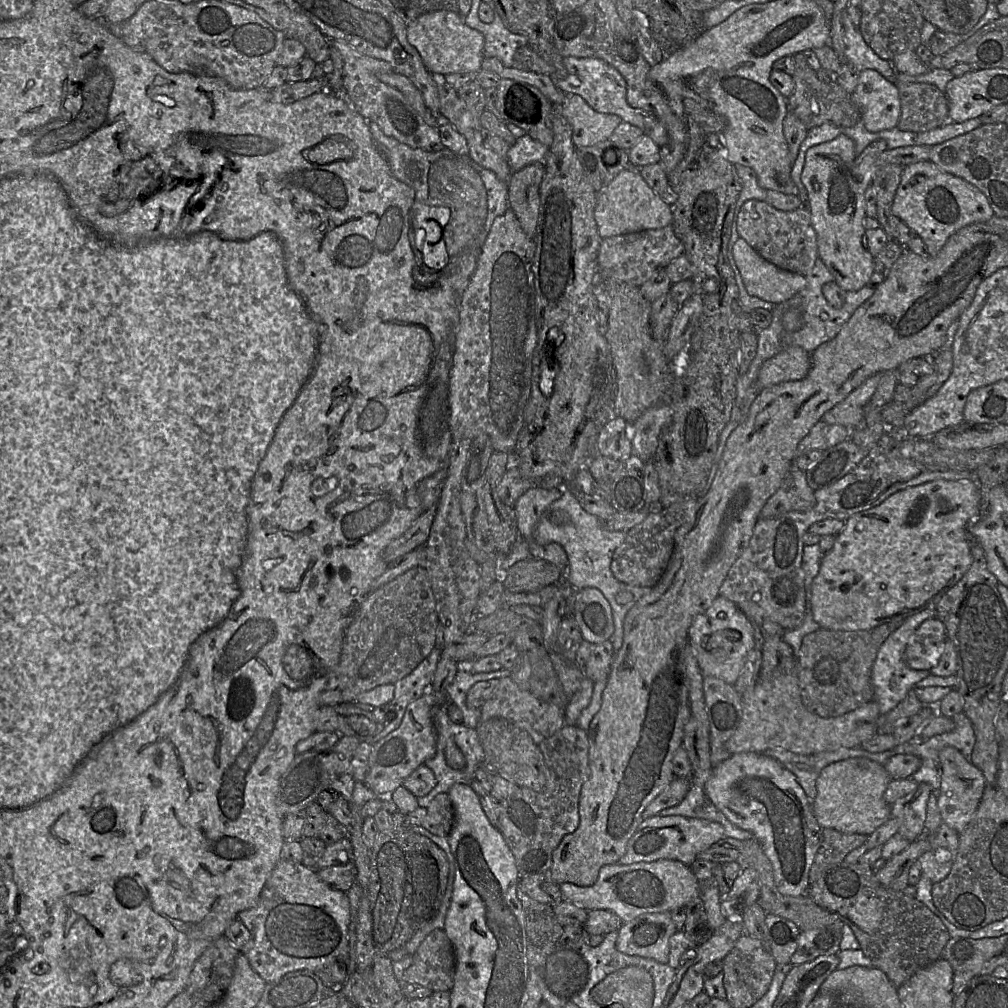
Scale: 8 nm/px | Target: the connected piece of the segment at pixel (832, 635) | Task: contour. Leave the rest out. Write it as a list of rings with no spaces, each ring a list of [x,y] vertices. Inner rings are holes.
[[[901,615],[869,630],[837,631],[819,628],[804,636],[797,656],[797,678],[802,704],[810,713],[833,718],[857,709],[874,699],[871,672],[883,642],[911,615]]]

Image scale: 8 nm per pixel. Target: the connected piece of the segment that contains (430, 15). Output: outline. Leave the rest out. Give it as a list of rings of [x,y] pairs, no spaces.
[[[438,10],[421,13],[407,24],[407,40],[419,52],[425,67],[434,76],[444,76],[454,72],[476,74],[481,69],[484,58],[484,36],[470,28],[458,12]]]

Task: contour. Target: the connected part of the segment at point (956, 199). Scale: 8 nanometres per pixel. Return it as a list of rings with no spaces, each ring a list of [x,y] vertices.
[[[929,160],[904,167],[891,211],[893,215],[920,236],[931,257],[937,256],[949,237],[959,229],[974,223],[987,223],[994,216],[986,196],[978,188],[960,177],[941,170]]]

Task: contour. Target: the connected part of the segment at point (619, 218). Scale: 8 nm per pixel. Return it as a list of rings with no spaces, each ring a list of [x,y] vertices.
[[[627,168],[596,193],[594,220],[601,239],[671,225],[671,205],[656,195],[640,176],[639,168]]]

